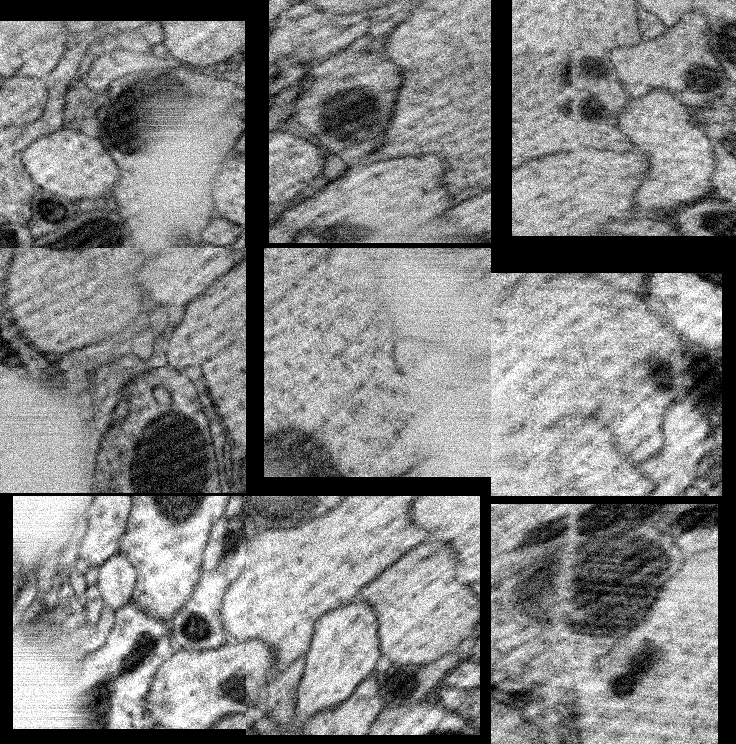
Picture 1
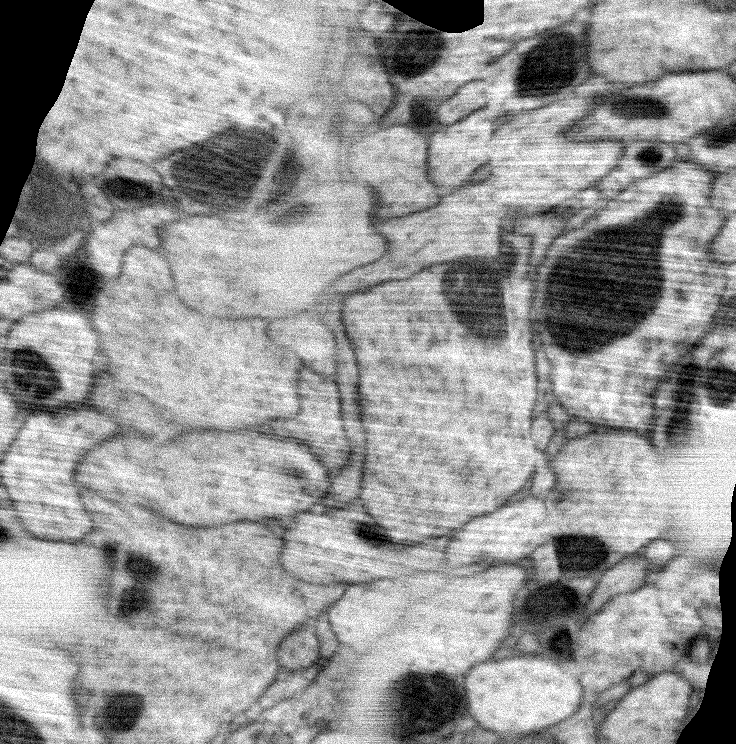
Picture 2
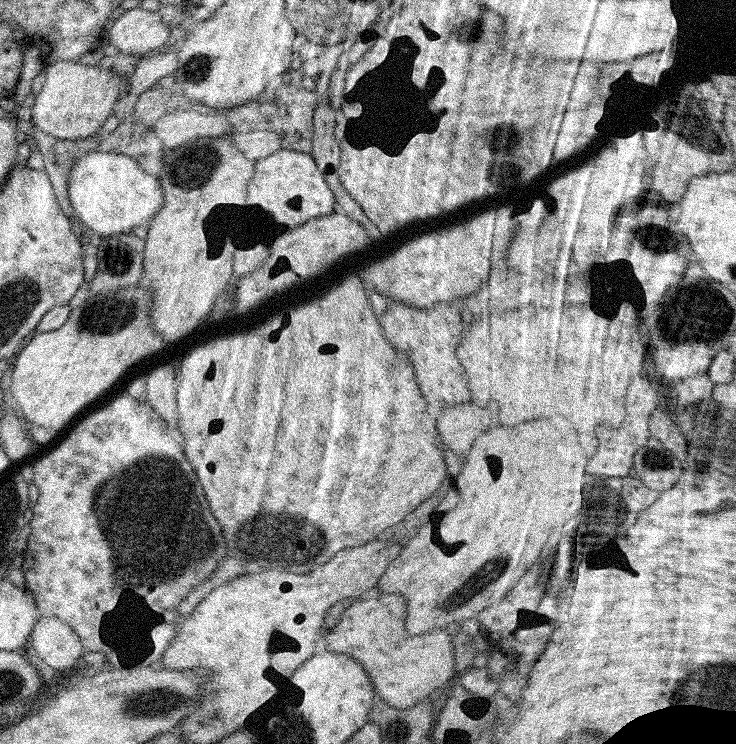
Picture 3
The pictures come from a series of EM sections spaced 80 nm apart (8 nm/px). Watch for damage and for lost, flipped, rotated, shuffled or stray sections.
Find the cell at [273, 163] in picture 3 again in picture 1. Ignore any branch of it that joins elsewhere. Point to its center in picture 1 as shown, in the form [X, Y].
[279, 163]

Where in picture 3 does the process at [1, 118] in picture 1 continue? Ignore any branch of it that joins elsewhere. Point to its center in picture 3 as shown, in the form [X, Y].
[77, 97]

